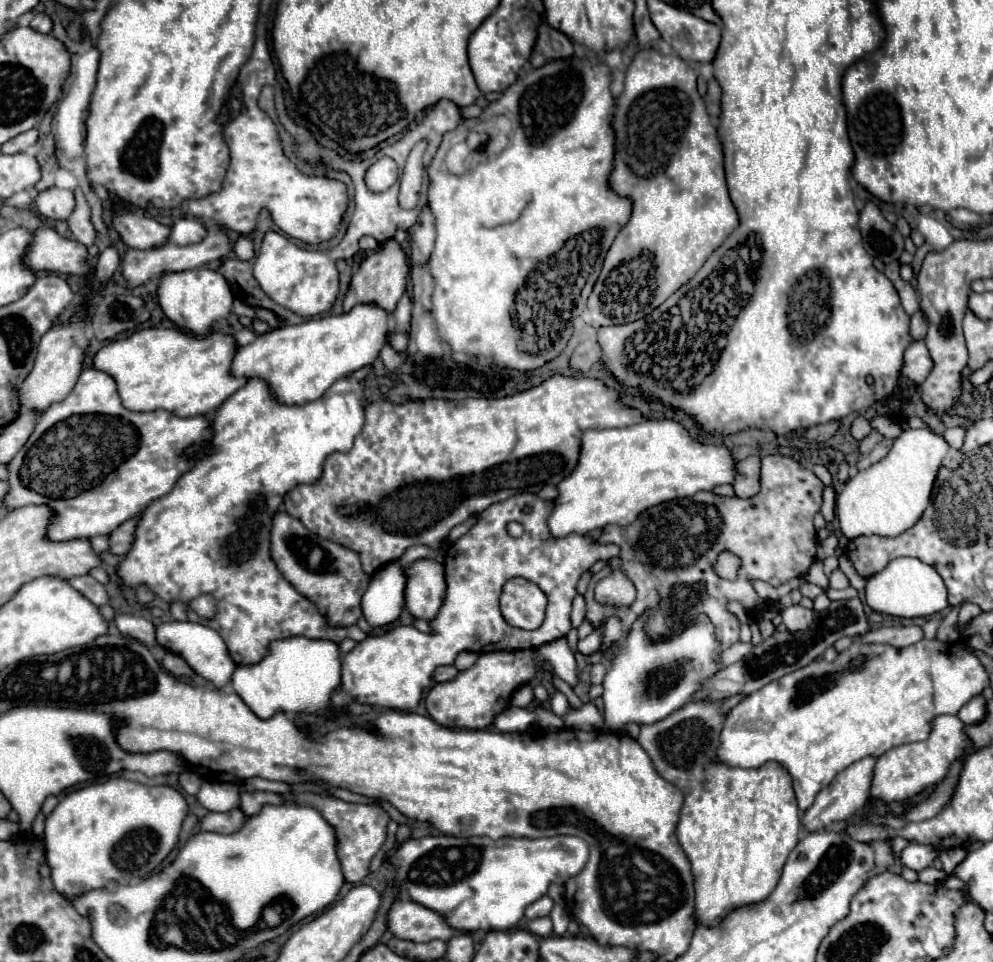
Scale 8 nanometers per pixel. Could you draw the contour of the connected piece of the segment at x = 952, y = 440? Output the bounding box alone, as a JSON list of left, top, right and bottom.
[942,428,964,450]

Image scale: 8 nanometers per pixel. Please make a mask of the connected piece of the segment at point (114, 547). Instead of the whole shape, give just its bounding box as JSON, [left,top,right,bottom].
[108,520,136,554]

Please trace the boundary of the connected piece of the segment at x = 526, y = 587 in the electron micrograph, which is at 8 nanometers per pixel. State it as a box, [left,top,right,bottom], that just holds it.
[500,578,548,628]

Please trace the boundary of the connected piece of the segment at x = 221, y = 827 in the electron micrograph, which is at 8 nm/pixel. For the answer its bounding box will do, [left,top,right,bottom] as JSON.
[200,810,244,834]

